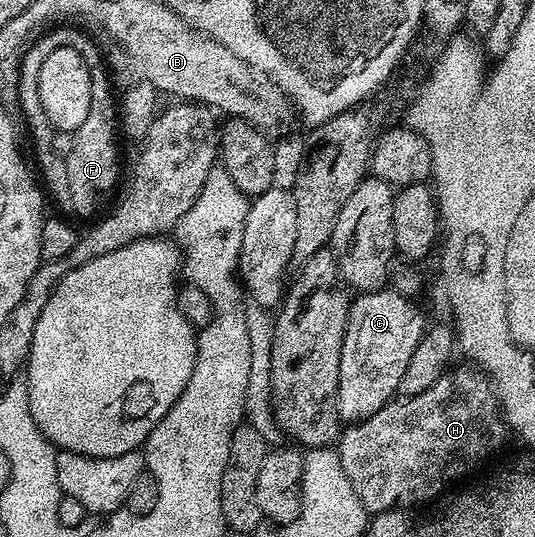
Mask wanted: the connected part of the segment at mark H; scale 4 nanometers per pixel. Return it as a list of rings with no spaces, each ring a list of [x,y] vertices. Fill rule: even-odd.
[[[473,367],[465,368],[469,369],[450,368],[435,383],[431,383],[431,387],[427,387],[427,391],[423,391],[414,397],[402,396],[400,399],[394,399],[390,401],[389,404],[383,406],[379,411],[375,411],[375,415],[371,415],[366,421],[358,421],[350,424],[348,428],[342,432],[341,440],[338,441],[335,446],[337,454],[343,463],[343,471],[347,475],[347,479],[351,479],[351,487],[355,487],[355,495],[359,495],[363,507],[370,514],[386,513],[388,509],[398,507],[417,507],[420,506],[417,505],[420,501],[429,501],[432,497],[439,496],[440,493],[444,491],[445,485],[463,476],[479,461],[487,458],[500,445],[505,427],[499,414],[498,398],[493,391],[489,379],[485,377],[480,370]]]

